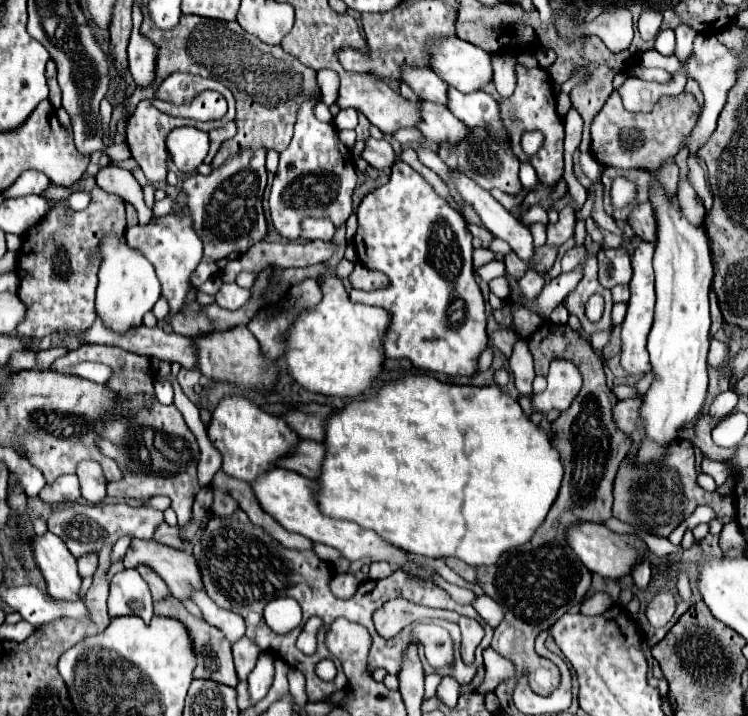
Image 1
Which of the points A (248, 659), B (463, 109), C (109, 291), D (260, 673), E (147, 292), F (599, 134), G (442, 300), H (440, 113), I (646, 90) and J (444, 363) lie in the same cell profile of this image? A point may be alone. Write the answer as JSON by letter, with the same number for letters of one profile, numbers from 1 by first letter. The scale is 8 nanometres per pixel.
{"A":1,"B":2,"C":3,"D":4,"E":3,"F":5,"G":6,"H":7,"I":8,"J":6}

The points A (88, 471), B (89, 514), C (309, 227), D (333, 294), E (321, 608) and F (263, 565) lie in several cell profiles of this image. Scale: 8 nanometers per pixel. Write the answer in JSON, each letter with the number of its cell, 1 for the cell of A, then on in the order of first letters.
{"A":1,"B":2,"C":3,"D":4,"E":5,"F":5}

